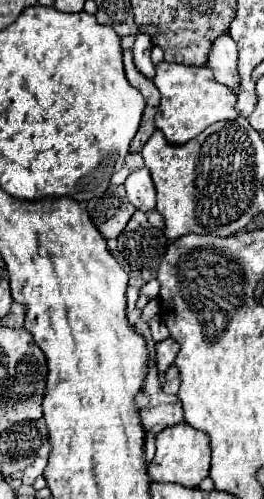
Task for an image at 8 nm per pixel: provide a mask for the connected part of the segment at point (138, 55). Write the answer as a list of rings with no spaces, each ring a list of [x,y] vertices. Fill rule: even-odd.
[[[139,33],[135,47],[133,47],[133,63],[139,69],[139,73],[143,73],[147,79],[155,77],[155,65],[151,63],[151,37]]]

